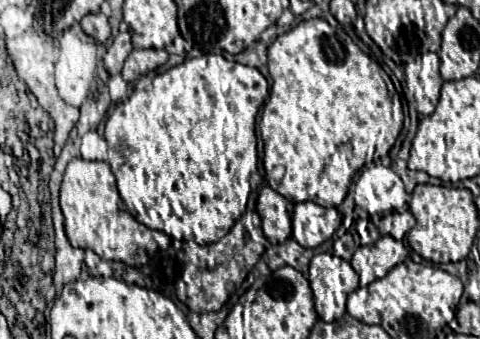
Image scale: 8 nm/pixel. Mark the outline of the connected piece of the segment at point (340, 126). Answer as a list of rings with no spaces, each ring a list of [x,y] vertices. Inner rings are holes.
[[[325,19],[301,21],[295,29],[279,35],[267,49],[267,65],[273,85],[259,123],[265,143],[265,171],[269,173],[275,165],[285,167],[277,193],[293,203],[313,201],[323,207],[341,205],[353,175],[367,162],[388,155],[395,145],[404,120],[401,95],[379,63],[365,55],[347,33],[337,33]]]

